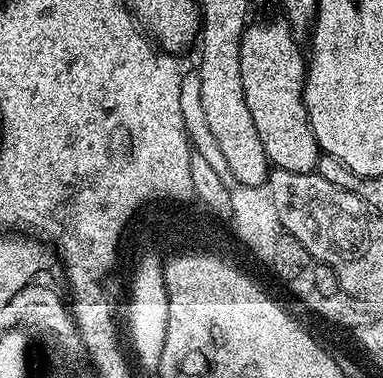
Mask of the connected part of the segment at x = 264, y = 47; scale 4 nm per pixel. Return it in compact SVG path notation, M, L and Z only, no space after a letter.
M283 20L248 24L240 44L242 87L269 163L287 172L313 173L322 151L304 103L306 54L296 42L297 35Z

